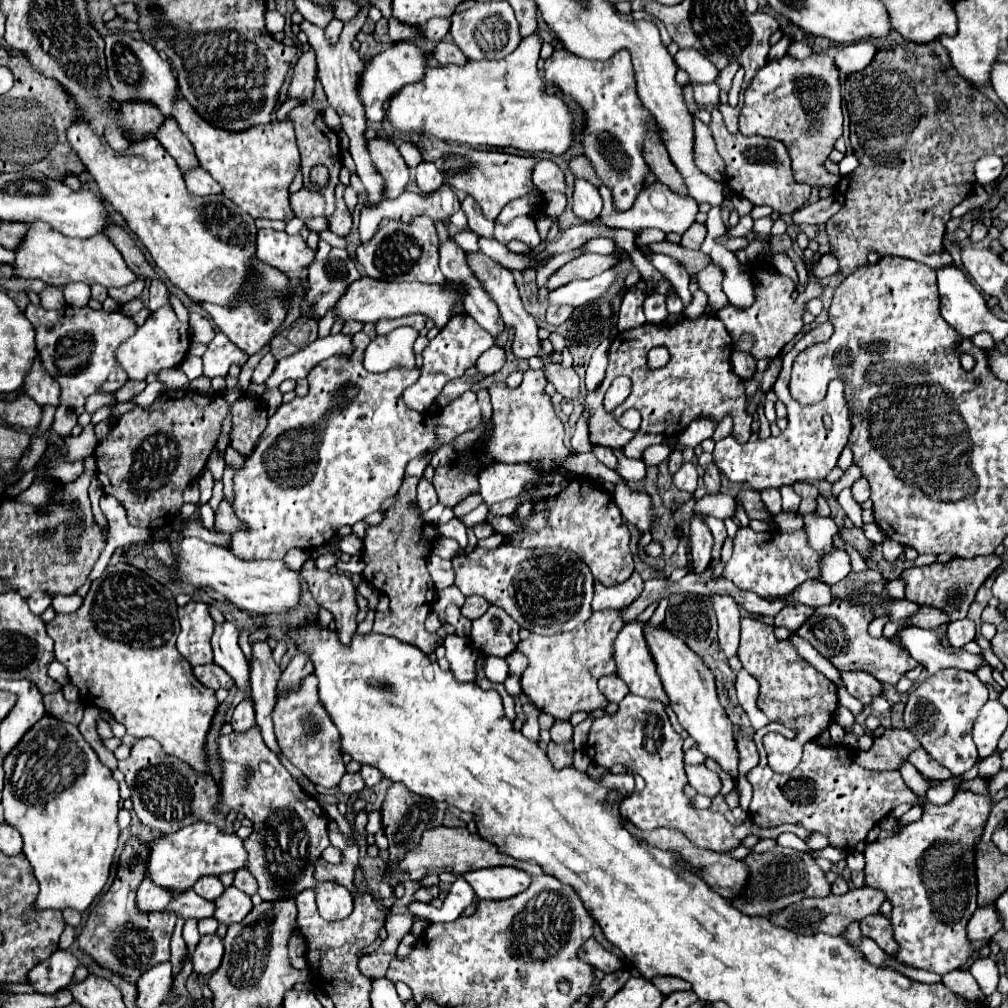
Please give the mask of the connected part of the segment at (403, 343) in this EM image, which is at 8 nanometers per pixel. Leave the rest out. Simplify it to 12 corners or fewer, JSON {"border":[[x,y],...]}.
{"border":[[400,326],[374,336],[364,368],[374,374],[394,366],[414,368],[418,332]]}

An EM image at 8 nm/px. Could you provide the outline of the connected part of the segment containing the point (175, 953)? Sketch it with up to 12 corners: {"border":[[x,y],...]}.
{"border":[[184,920],[171,936],[170,962],[173,974],[181,968],[181,958],[187,951],[182,937]]}

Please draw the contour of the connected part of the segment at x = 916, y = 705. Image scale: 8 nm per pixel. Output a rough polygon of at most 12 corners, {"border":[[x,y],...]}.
{"border":[[942,670],[908,698],[904,724],[960,776],[978,762],[972,726],[988,688]]}

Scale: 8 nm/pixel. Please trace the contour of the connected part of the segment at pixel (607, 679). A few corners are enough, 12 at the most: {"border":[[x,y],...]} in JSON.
{"border":[[604,676],[598,682],[610,702],[622,702],[630,692],[618,676]]}

